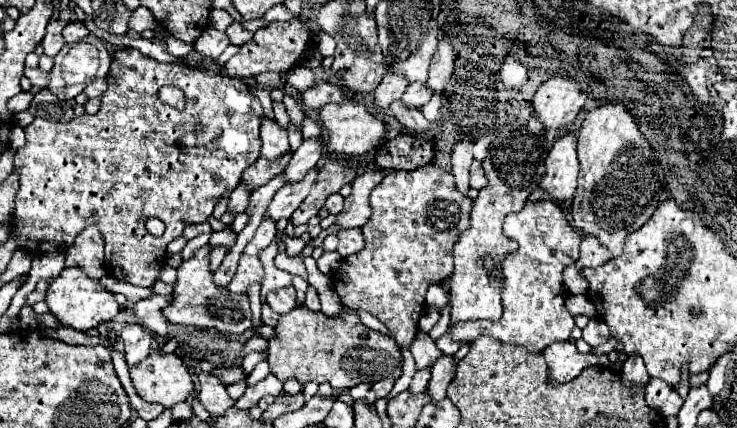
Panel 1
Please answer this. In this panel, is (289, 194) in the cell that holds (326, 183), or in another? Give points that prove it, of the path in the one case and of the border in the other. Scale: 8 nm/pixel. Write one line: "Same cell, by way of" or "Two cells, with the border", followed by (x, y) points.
Two cells, with the border (290, 218), (293, 212), (303, 203), (303, 200), (309, 196), (310, 189), (318, 178), (320, 166)

